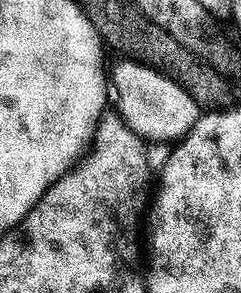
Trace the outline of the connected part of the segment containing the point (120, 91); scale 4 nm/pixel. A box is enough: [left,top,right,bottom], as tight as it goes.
[110,59,202,143]

